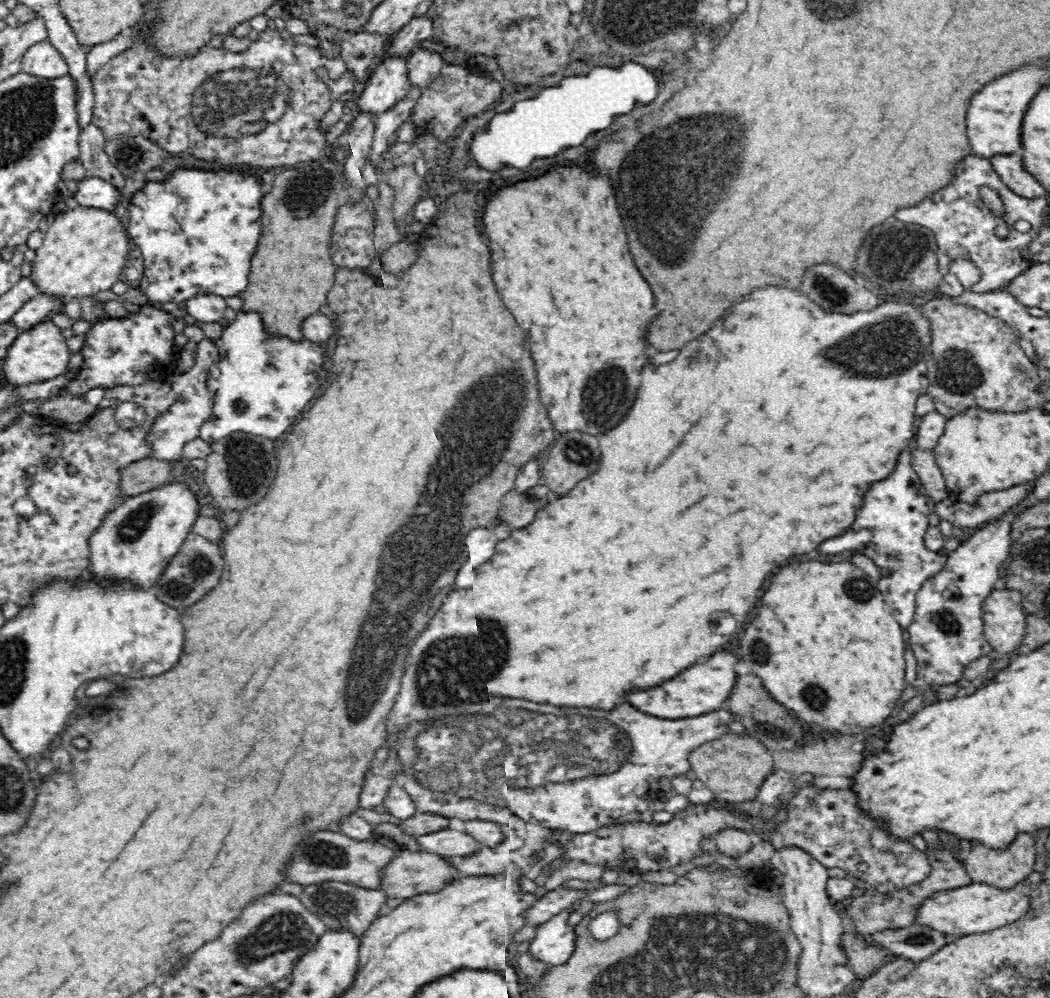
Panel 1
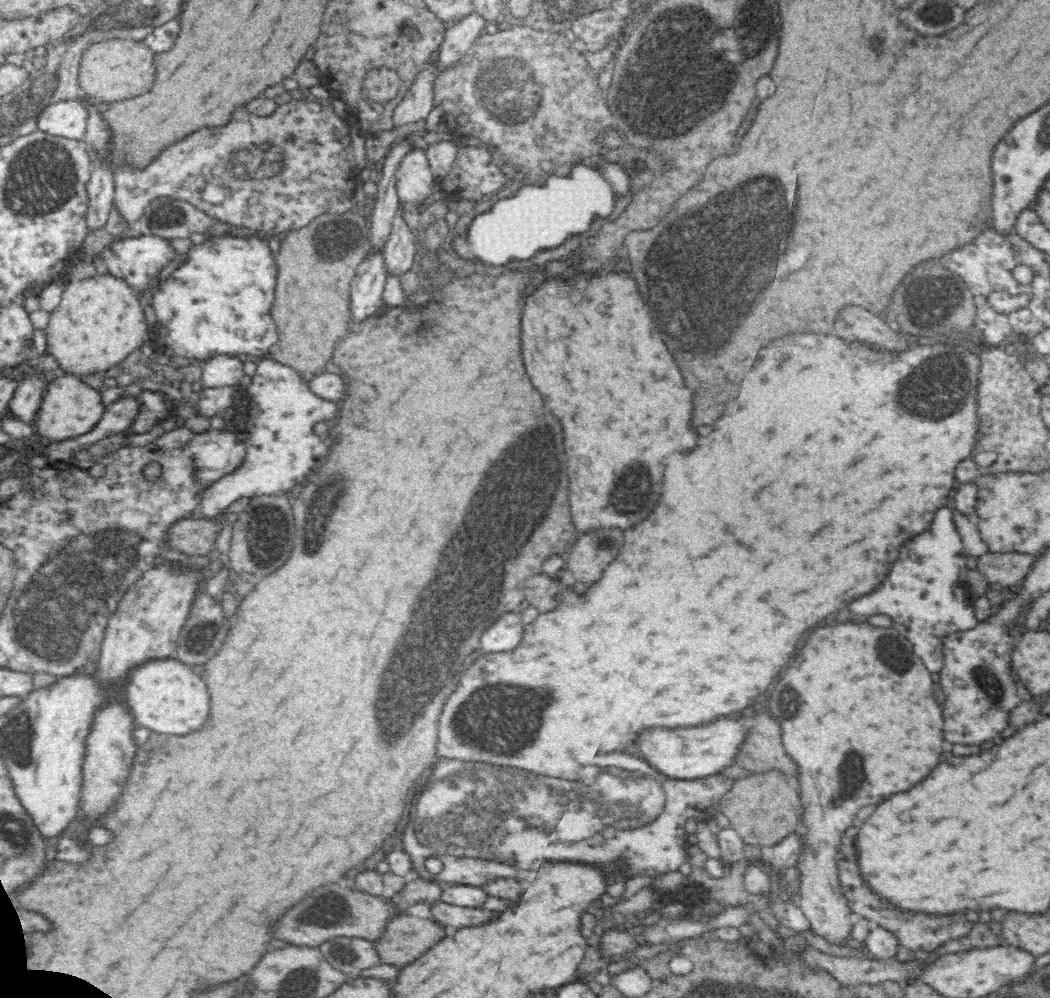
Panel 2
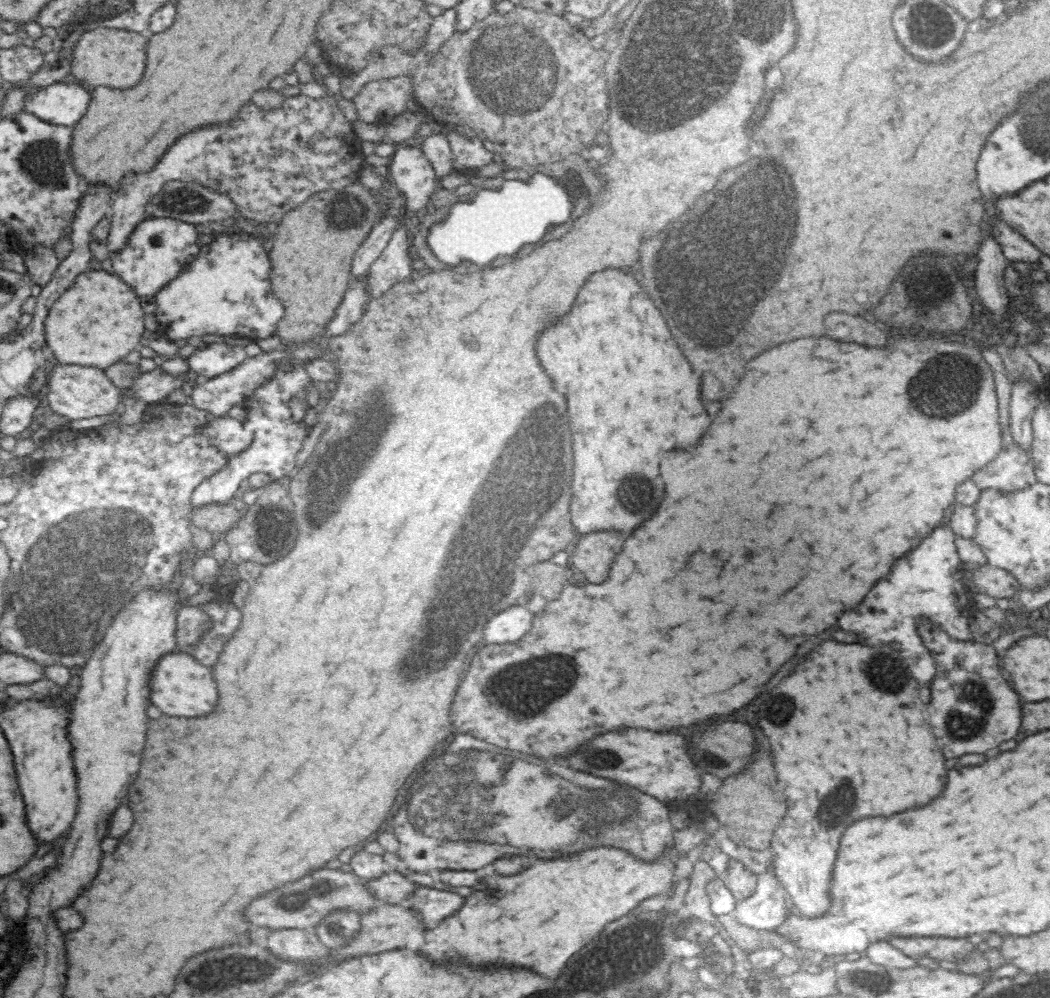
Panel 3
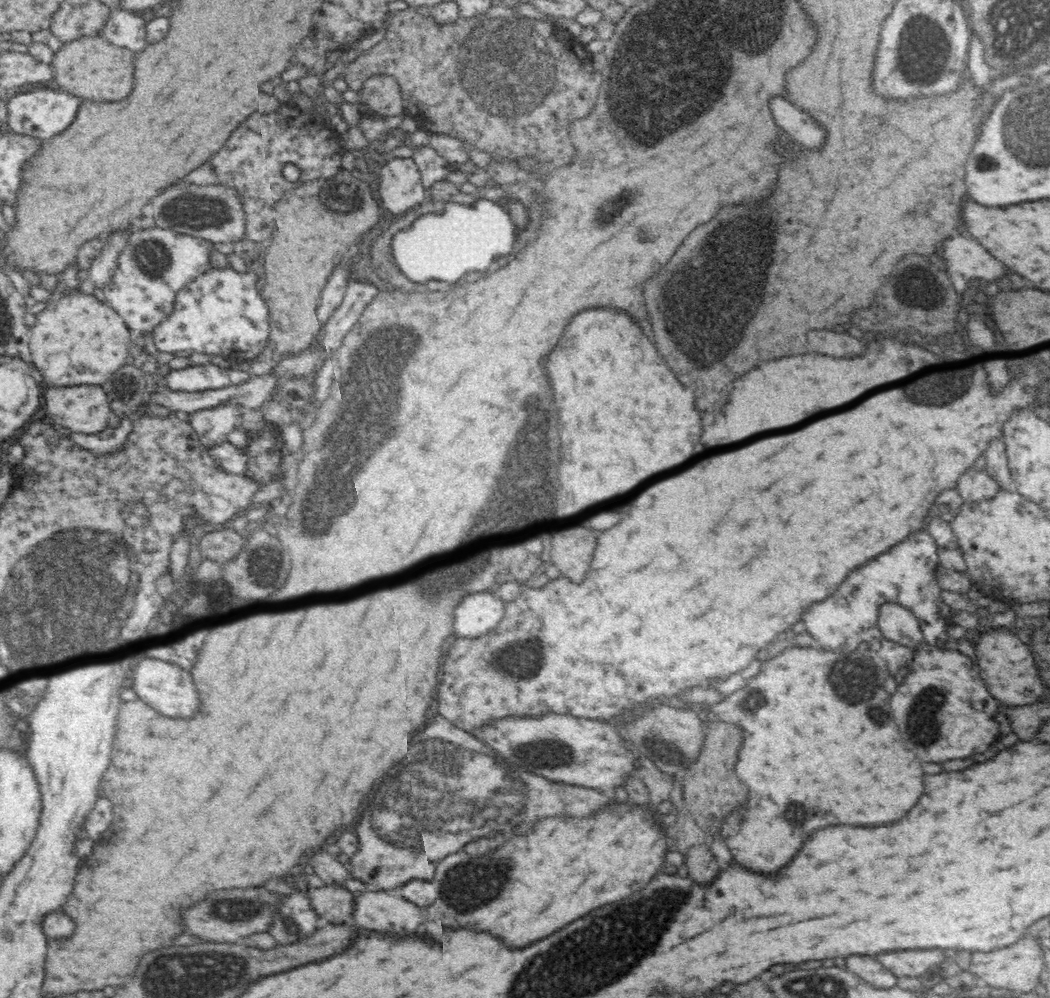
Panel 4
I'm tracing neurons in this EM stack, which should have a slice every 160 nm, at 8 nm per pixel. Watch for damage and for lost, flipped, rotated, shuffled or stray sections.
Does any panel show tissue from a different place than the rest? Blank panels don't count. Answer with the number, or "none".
none

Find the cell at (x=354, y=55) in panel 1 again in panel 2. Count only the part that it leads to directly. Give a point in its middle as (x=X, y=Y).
(x=417, y=104)

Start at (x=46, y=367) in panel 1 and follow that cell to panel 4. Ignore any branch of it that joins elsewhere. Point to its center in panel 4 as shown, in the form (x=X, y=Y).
(x=83, y=409)

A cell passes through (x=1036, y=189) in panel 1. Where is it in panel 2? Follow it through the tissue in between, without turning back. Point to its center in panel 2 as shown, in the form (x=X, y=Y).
(x=1028, y=230)

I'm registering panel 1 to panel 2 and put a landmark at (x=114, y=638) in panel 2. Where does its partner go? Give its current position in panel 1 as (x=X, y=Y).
(x=92, y=579)

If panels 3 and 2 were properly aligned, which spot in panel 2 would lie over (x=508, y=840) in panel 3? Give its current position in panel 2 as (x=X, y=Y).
(x=503, y=853)

